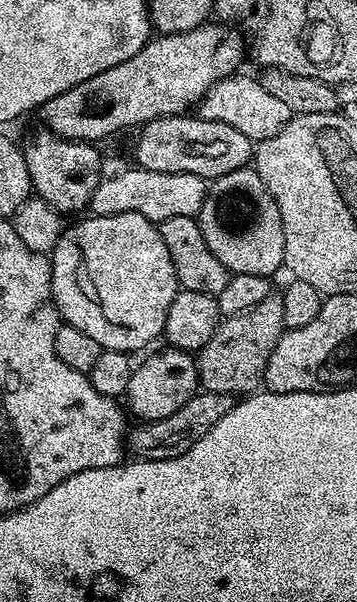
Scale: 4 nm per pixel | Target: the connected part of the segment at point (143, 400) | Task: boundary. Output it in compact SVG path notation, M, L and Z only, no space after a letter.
M167 346L166 351L150 355L142 364L134 367L124 396L125 406L135 420L151 423L164 417L172 417L180 405L184 405L199 390L198 364L189 351L177 351Z

